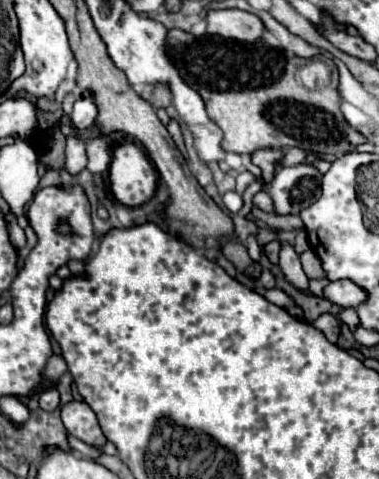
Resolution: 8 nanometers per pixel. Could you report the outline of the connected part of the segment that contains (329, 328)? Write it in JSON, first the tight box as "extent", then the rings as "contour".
{"extent":[312,313,340,343],"contour":[[[324,313],[324,315],[320,315],[312,325],[314,325],[316,329],[320,329],[320,331],[326,335],[326,339],[330,339],[330,343],[336,343],[336,339],[338,339],[338,335],[340,335],[340,321],[338,321],[336,315]]]}

